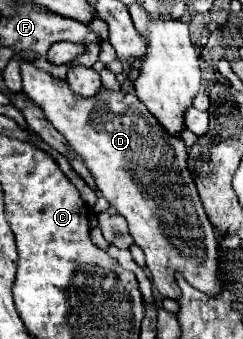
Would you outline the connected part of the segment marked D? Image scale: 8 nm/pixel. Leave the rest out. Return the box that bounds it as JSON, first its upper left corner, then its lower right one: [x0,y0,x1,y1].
[20,60,220,300]

